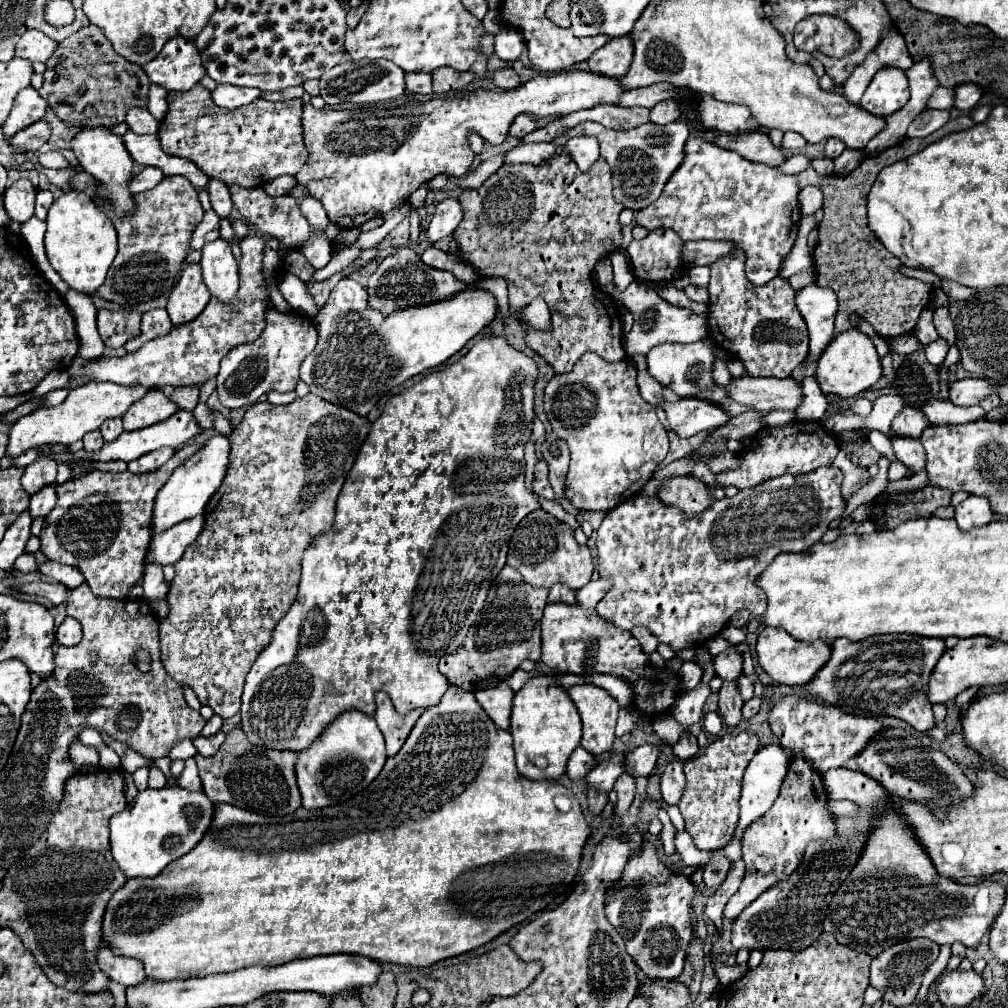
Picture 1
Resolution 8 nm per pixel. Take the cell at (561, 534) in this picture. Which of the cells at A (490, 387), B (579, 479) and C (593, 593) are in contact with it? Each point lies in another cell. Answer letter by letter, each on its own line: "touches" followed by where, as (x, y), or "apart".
A: touches (514, 531)
B: apart
C: touches (583, 586)

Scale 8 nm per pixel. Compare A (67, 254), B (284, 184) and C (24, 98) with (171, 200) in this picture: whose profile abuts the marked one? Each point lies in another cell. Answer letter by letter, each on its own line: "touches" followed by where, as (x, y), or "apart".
A: touches (117, 238)
B: apart
C: apart

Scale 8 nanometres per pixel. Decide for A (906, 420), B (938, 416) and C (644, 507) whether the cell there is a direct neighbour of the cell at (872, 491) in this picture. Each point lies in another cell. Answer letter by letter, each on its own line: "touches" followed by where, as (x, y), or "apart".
A: apart
B: apart
C: touches (845, 508)

